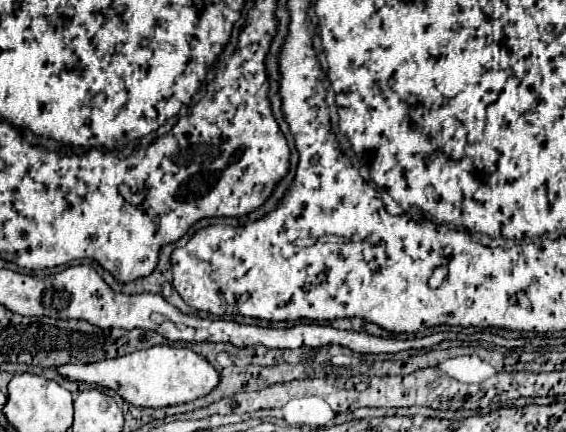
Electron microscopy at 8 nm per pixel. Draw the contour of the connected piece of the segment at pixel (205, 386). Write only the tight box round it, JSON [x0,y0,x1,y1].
[57,345,219,407]

